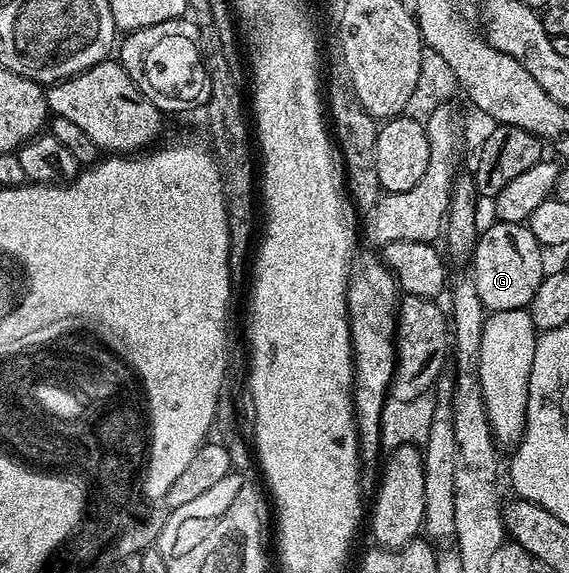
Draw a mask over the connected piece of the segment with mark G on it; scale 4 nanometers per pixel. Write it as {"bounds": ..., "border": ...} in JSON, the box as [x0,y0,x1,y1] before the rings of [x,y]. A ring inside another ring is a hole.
{"bounds":[470,221,546,311],"border":[[[496,221],[488,230],[481,232],[476,239],[476,248],[470,254],[472,261],[471,280],[476,283],[478,299],[482,299],[485,310],[514,311],[527,309],[534,300],[534,291],[542,283],[546,272],[544,266],[545,250],[534,239],[527,224],[515,225]]]}

